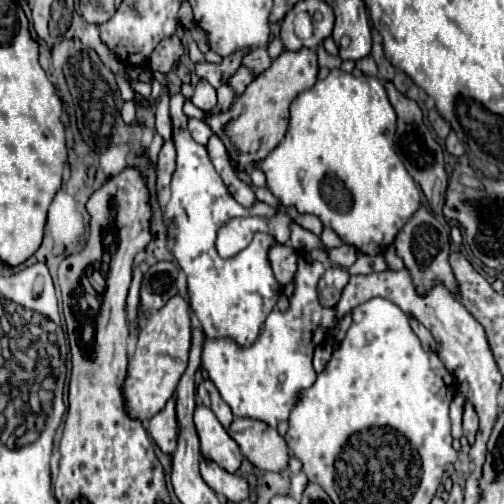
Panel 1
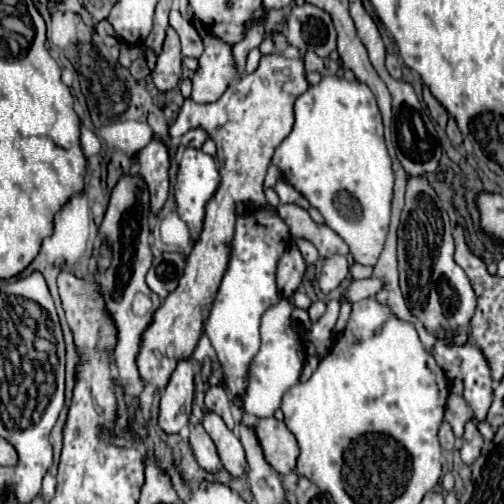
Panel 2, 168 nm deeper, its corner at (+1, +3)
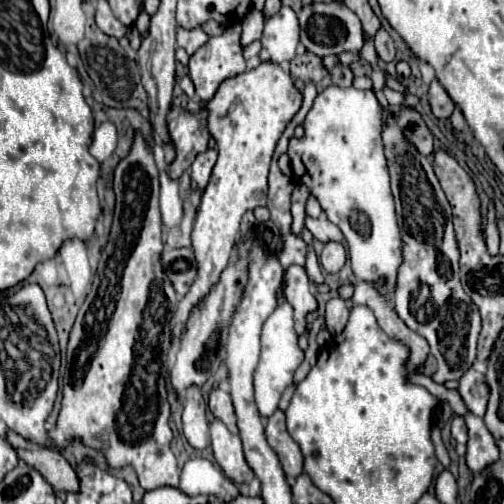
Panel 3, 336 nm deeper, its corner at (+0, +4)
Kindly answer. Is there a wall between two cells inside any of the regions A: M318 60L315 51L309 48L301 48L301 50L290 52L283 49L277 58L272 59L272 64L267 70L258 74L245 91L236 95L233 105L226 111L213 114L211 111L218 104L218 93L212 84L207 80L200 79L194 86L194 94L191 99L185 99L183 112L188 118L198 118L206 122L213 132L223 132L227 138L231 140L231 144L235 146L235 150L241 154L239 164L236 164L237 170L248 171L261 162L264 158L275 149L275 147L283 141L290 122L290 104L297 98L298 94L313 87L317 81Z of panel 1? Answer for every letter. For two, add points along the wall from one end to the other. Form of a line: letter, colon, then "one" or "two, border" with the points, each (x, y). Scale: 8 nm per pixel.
A: two, border (191, 99), (195, 105), (210, 112)

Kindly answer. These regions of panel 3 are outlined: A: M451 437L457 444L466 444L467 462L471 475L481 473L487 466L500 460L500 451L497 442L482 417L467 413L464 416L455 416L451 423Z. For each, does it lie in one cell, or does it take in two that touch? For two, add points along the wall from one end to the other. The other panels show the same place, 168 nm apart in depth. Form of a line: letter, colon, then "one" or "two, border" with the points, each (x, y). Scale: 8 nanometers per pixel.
A: two, border (462, 416), (467, 429), (466, 443)

